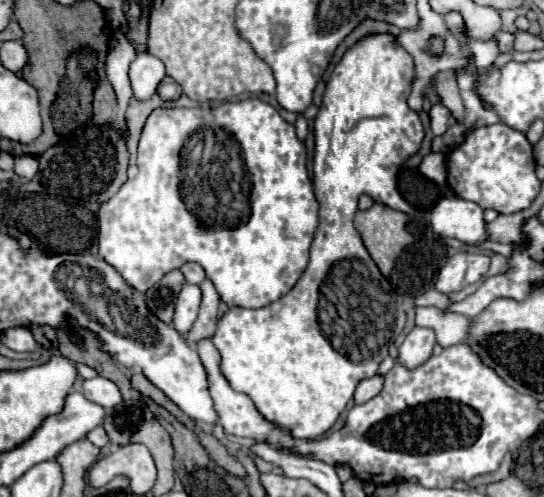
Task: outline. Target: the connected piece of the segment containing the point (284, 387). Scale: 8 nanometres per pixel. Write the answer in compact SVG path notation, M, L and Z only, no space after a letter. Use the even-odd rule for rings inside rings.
M376 34L376 36L368 36L364 40L360 40L356 46L352 46L344 58L336 64L330 80L328 80L328 86L326 86L326 92L324 92L324 100L322 100L322 106L314 118L314 136L316 136L316 150L314 150L314 194L316 194L316 200L320 204L320 210L318 210L318 228L316 228L316 234L314 234L314 240L312 240L312 246L310 246L310 260L308 260L308 266L306 270L302 272L300 280L296 282L296 286L282 298L278 298L276 302L270 302L268 306L264 308L256 308L256 310L250 310L250 308L240 308L240 306L234 306L234 308L228 308L228 312L218 320L218 330L212 338L214 346L218 348L220 352L220 372L224 374L224 378L230 382L230 386L236 390L236 392L242 392L246 396L252 398L252 402L256 404L256 408L260 410L260 414L290 430L290 434L294 438L304 438L304 440L316 440L320 438L322 434L326 434L332 424L338 420L338 416L342 414L342 410L346 408L346 404L352 400L352 394L356 390L356 386L364 380L364 378L372 378L376 376L378 372L378 366L380 362L388 356L388 344L390 340L396 340L404 328L404 322L406 322L406 312L404 312L404 306L402 306L402 296L396 294L390 286L390 282L380 274L378 266L374 264L374 260L370 258L362 238L358 236L358 232L354 230L354 224L352 224L352 218L354 218L354 212L358 208L358 198L360 194L368 194L374 202L388 202L390 208L398 210L406 204L408 212L412 212L412 206L400 196L398 188L396 188L396 174L400 170L400 166L410 158L414 156L420 146L422 146L422 140L424 140L424 128L422 128L422 122L420 122L420 116L416 112L412 112L406 104L408 96L410 96L410 86L412 86L412 78L414 78L414 62L412 62L412 56L394 44L394 38L390 34Z

